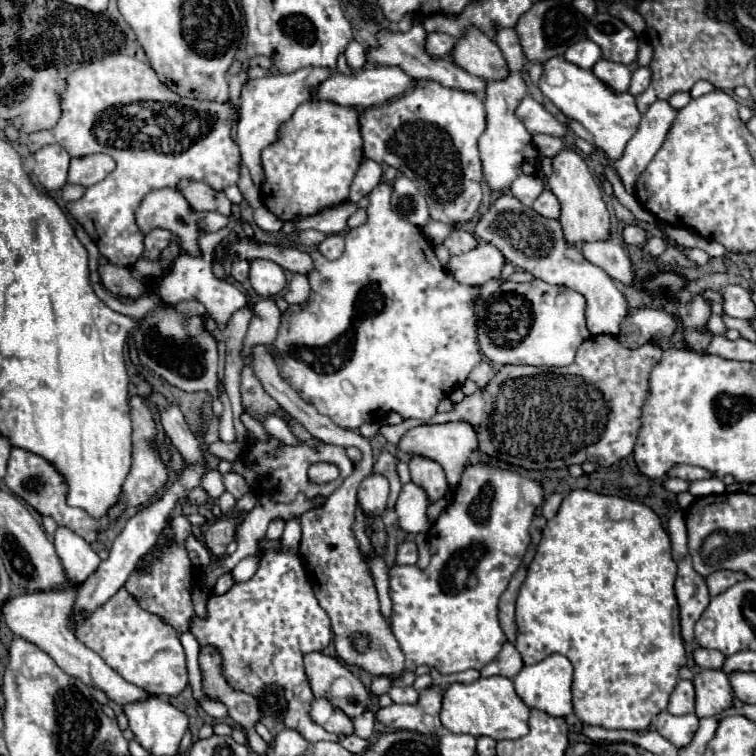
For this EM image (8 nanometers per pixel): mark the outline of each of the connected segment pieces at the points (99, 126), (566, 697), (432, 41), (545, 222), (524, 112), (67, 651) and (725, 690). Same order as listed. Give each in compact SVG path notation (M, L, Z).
M113 53L95 61L87 67L79 67L65 75L65 91L61 93L61 117L55 127L43 129L27 135L27 147L31 153L39 151L43 145L59 143L67 149L71 157L85 157L93 153L107 153L115 159L117 167L101 183L89 187L79 199L79 203L69 203L69 213L83 225L85 233L97 243L99 253L107 257L113 265L131 267L143 253L143 233L135 225L135 211L147 193L157 189L177 189L179 181L201 181L215 191L225 191L239 181L241 155L237 143L231 139L233 119L237 117L237 107L231 101L199 101L185 99L169 91L155 75L155 71L129 55Z
M549 655L547 659L535 663L535 665L525 665L519 675L515 677L515 691L517 695L525 701L527 707L539 709L551 717L565 717L573 713L571 705L571 681L573 681L573 665L567 657L563 655Z
M429 33L429 55L433 57L445 57L453 51L457 39L447 33Z
M501 195L489 207L489 211L477 221L477 235L493 243L505 259L515 267L531 273L537 279L543 279L553 285L563 285L579 291L587 299L587 329L591 335L617 335L621 321L627 315L627 301L615 281L597 265L589 263L581 255L579 245L569 245L565 241L561 223L555 219L541 219L531 207L525 207L513 199L513 195Z
M523 97L517 105L517 117L523 121L529 133L547 133L553 137L567 137L569 131L549 111L543 109L535 99Z
M53 589L53 591L17 595L17 597L9 599L3 607L5 623L15 635L19 635L19 637L35 643L39 649L43 649L65 673L81 679L89 687L101 689L109 697L109 701L125 707L129 703L137 703L137 701L145 701L145 699L153 697L145 689L135 687L135 685L127 683L125 679L121 679L121 675L117 675L95 651L85 647L65 627L65 615L69 615L69 603L73 603L73 595L75 595L75 589Z
M701 669L693 679L697 691L697 717L719 715L723 709L731 707L733 691L729 687L729 679L721 669Z

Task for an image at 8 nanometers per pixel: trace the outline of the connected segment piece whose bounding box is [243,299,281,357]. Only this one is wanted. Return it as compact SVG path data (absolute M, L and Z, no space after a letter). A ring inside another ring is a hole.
M263 299L251 305L253 317L243 341L243 357L249 355L249 347L257 343L273 343L277 337L277 327L281 325L281 311L273 303L273 299Z

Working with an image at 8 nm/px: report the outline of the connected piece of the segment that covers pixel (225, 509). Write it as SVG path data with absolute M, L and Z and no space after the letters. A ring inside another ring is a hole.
M223 493L219 499L219 509L223 513L221 519L217 519L209 531L205 533L205 547L211 551L213 557L223 557L227 545L235 539L237 533L237 521L235 521L235 499L229 493Z

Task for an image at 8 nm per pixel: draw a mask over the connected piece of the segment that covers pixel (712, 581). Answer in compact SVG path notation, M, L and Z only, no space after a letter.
M713 571L711 575L707 575L707 587L709 587L709 595L715 597L721 591L729 589L733 583L739 583L741 579L745 579L743 573L735 573L735 571Z

